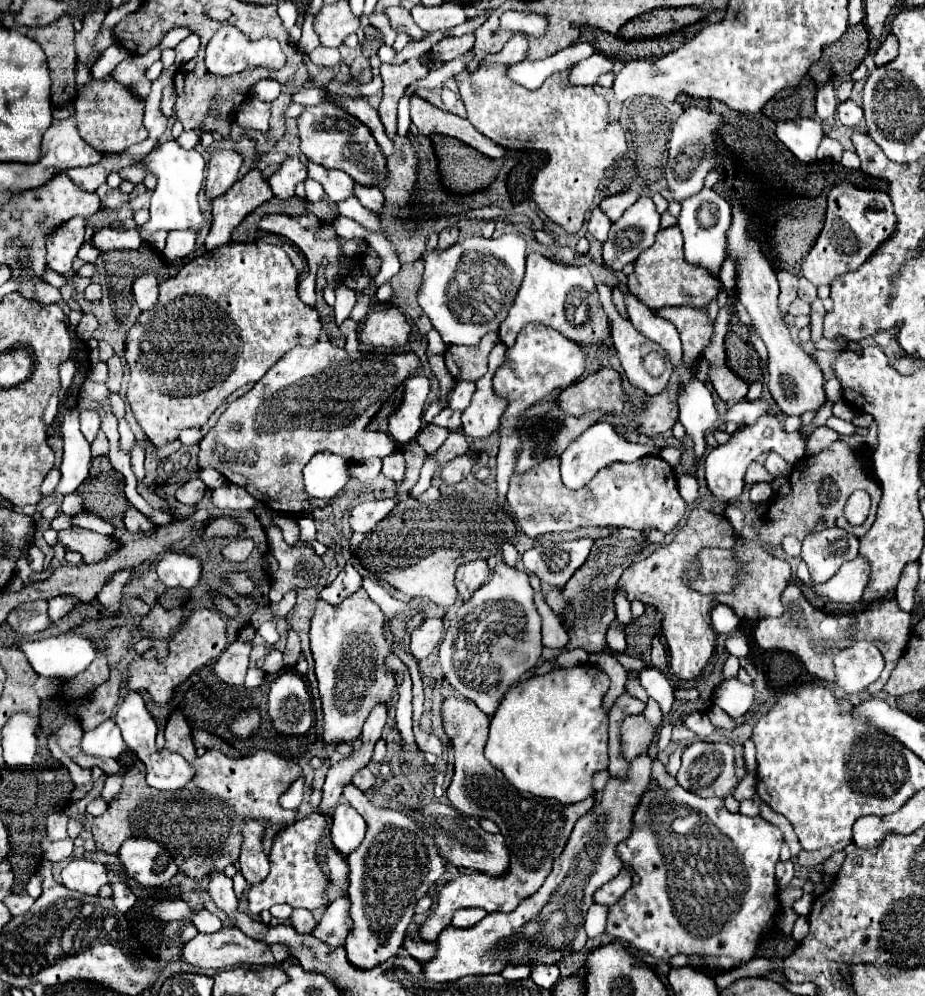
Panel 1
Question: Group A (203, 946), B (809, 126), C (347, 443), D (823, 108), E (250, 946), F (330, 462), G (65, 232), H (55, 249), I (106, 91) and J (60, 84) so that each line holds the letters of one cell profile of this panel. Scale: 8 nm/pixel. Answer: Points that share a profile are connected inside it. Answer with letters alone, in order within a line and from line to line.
A E
B
C
D
F
G H
I
J

